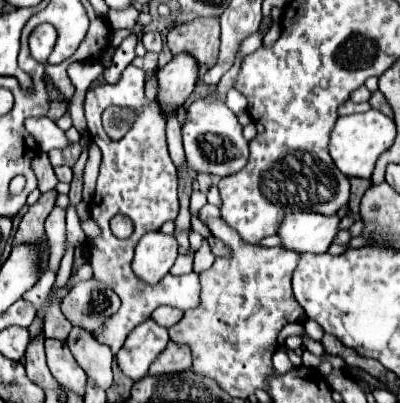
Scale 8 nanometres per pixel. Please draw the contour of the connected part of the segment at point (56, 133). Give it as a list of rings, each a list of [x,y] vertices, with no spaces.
[[[46,116],[44,118],[28,118],[24,122],[24,126],[28,132],[32,132],[40,150],[44,150],[44,152],[50,152],[52,148],[66,148],[70,144],[66,134]]]

